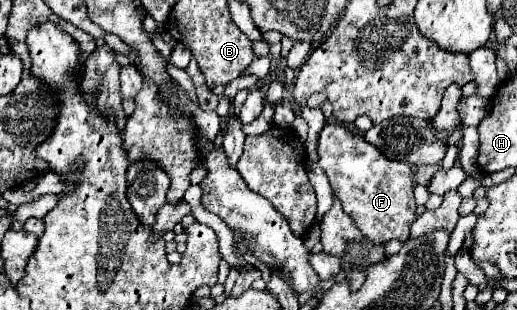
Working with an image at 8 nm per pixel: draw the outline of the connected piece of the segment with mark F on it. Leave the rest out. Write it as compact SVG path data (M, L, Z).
M328 123L322 129L318 157L320 167L330 179L334 195L342 201L344 211L370 243L408 239L408 227L416 219L416 203L412 195L414 179L408 163L386 159L362 135L352 133L338 123Z

